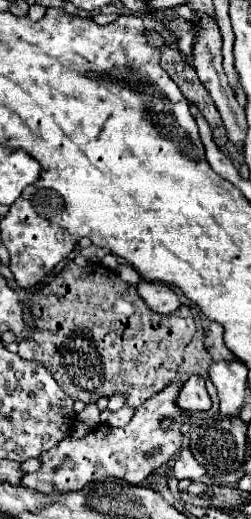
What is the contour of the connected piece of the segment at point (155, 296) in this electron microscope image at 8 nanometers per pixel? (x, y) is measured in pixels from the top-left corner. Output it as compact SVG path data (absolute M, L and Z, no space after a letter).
M139 282L137 284L139 296L149 304L151 310L159 314L169 314L181 306L177 292L163 282Z

